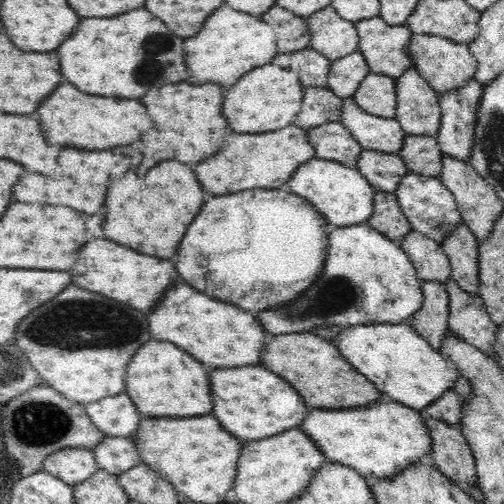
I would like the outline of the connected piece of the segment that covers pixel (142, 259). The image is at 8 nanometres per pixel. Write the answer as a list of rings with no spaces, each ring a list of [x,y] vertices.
[[[92,238],[84,244],[82,250],[79,250],[76,264],[67,272],[76,286],[126,303],[144,314],[148,314],[155,307],[170,285],[182,281],[173,260],[146,256],[104,238]]]

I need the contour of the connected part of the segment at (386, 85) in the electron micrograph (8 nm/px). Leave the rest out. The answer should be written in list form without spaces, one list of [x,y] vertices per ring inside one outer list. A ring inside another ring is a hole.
[[[370,72],[354,92],[353,99],[357,106],[368,114],[395,118],[396,80]]]

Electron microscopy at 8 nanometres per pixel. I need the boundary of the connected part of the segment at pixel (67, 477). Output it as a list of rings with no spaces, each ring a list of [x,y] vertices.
[[[66,447],[43,460],[42,471],[75,485],[99,469],[91,449]]]

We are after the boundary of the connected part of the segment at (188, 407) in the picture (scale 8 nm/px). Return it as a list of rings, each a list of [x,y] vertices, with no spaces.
[[[150,339],[138,348],[135,356],[127,364],[125,393],[132,399],[138,412],[147,417],[185,417],[211,413],[213,407],[212,383],[208,366],[192,358],[174,343]]]

